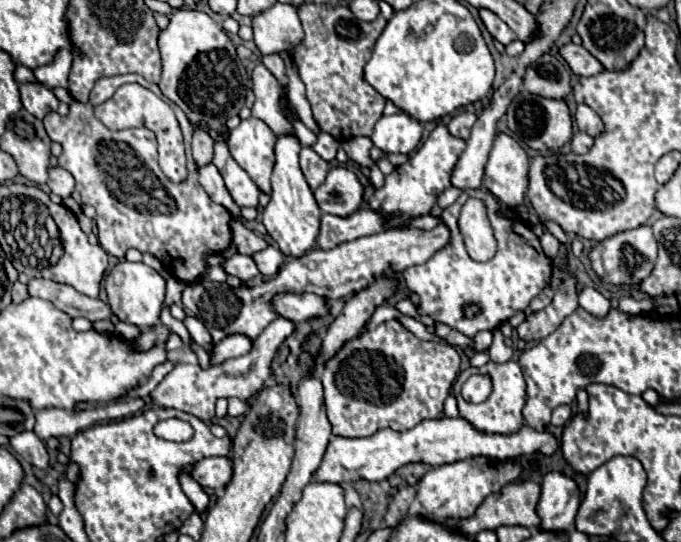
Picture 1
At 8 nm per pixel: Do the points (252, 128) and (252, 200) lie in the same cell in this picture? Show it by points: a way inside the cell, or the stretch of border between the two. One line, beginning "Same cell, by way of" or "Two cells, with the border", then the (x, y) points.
Two cells, with the border (227, 143), (232, 158), (250, 175), (250, 178), (261, 190), (261, 193)

